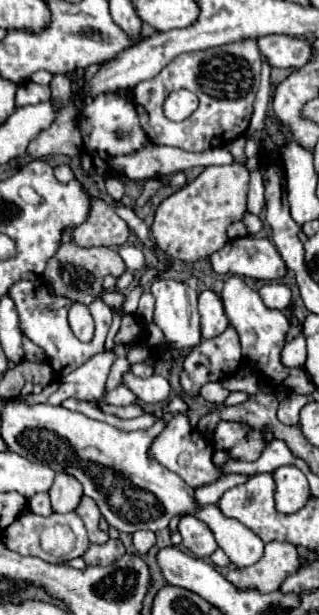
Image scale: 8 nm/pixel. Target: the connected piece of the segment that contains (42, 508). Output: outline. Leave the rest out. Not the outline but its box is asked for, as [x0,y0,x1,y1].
[29,492,53,516]

